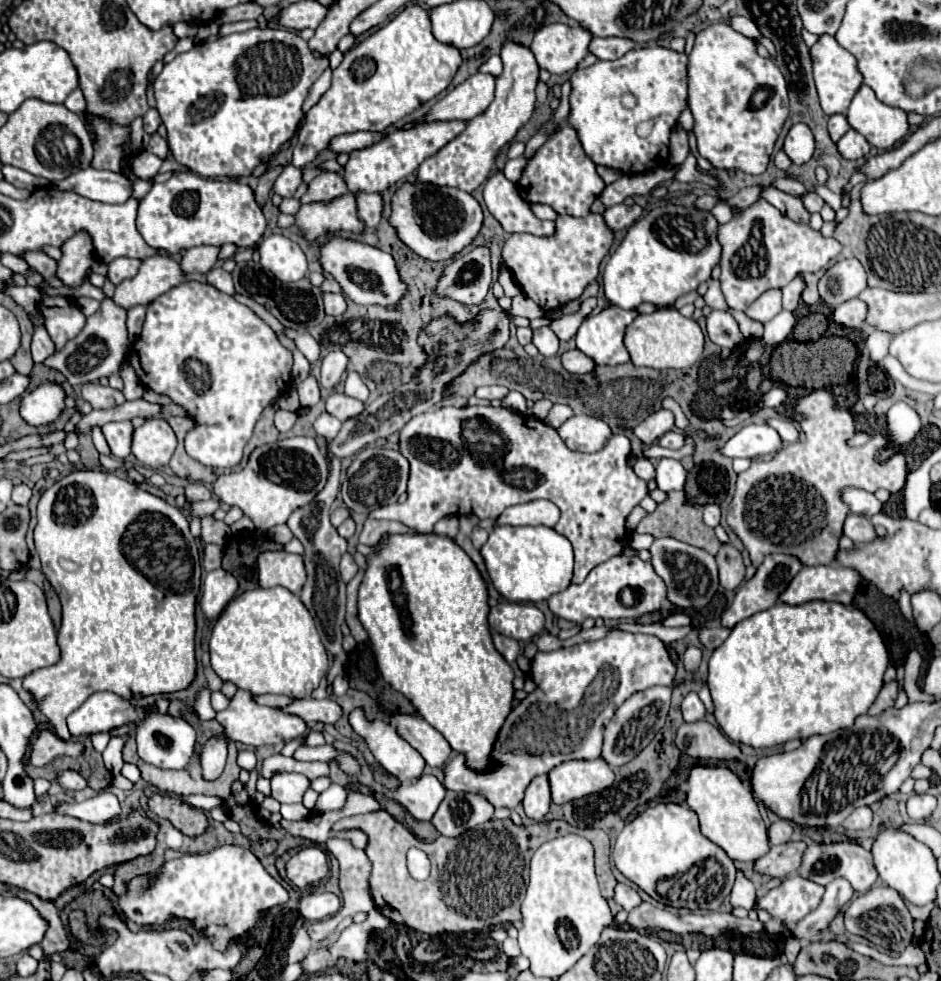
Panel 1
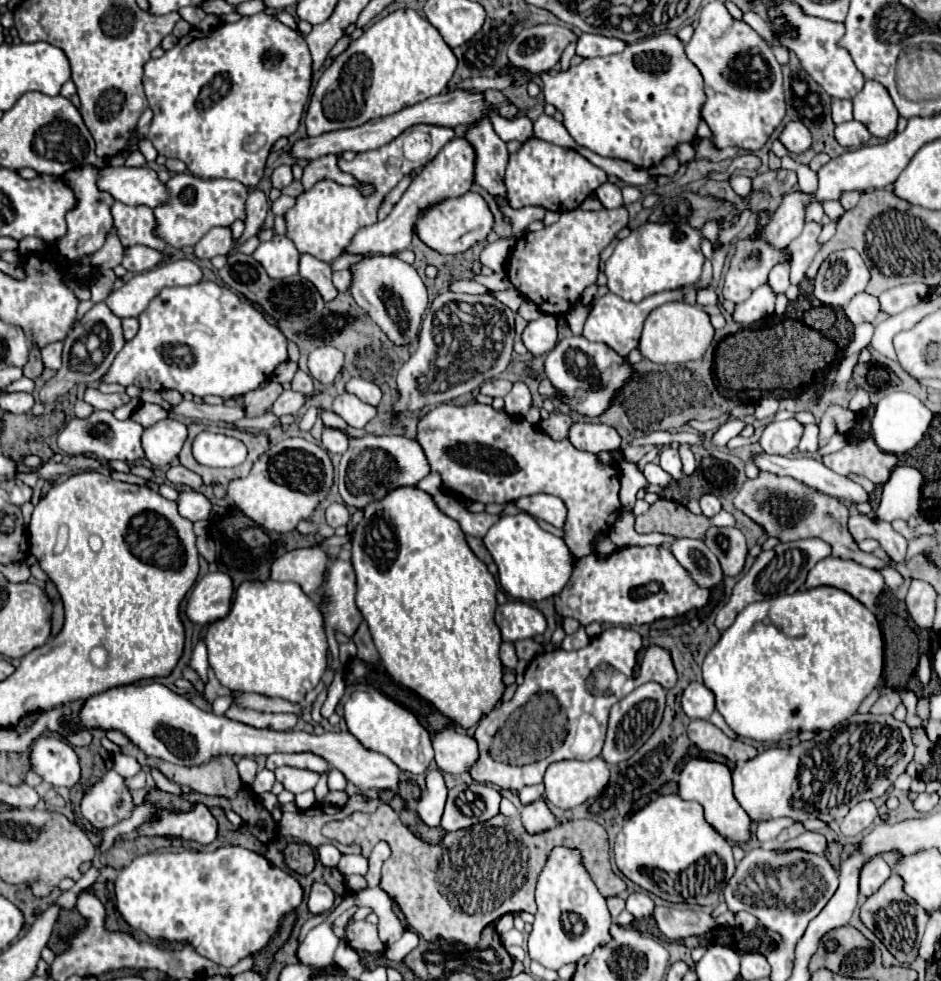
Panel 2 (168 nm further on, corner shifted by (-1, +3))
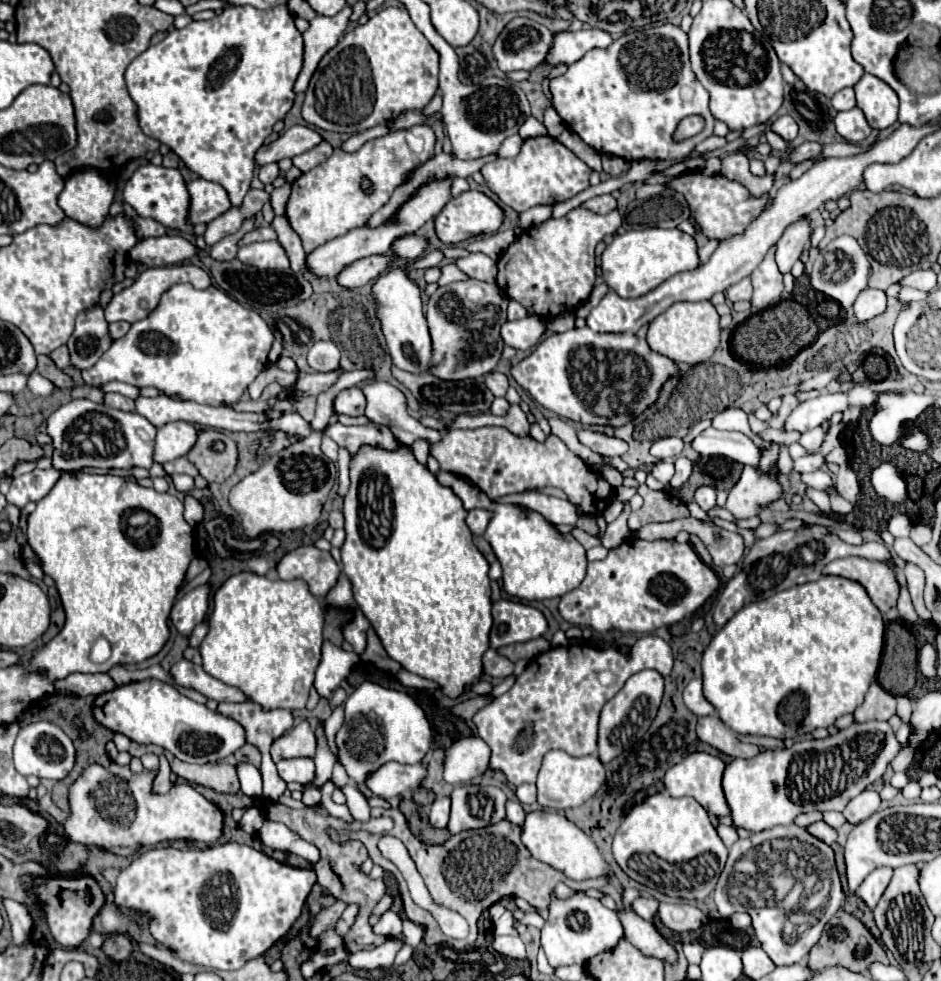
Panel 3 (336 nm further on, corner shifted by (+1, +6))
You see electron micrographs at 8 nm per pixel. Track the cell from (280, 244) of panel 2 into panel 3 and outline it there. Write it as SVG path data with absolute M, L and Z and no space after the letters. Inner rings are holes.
M278 240L246 244L238 250L238 260L260 270L288 270L290 268L286 250L280 246Z

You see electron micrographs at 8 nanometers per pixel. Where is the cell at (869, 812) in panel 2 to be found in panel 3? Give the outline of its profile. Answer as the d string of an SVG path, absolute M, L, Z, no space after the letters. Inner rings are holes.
M864 790L856 798L852 798L844 810L844 818L848 824L856 826L858 822L870 818L880 808L880 796L874 790Z

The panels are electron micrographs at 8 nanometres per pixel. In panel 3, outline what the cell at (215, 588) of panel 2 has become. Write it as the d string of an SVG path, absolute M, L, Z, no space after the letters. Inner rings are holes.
M202 584L198 588L186 592L180 600L176 600L176 604L172 606L170 620L174 622L178 632L190 636L194 626L206 620L210 590L212 590L210 584Z

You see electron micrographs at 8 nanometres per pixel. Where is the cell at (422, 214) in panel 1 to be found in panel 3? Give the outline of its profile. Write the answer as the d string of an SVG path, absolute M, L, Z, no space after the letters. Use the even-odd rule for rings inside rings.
M468 190L452 198L434 218L436 236L444 244L458 244L480 234L494 234L500 224L502 210L492 198L478 190Z

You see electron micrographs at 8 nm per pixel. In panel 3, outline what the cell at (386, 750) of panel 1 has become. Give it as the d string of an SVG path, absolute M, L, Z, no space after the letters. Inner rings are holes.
M364 682L346 698L344 712L346 720L336 736L336 744L340 750L340 762L356 784L362 784L362 778L366 778L370 770L382 766L382 762L422 762L433 745L434 732L424 716L424 710L404 692Z

